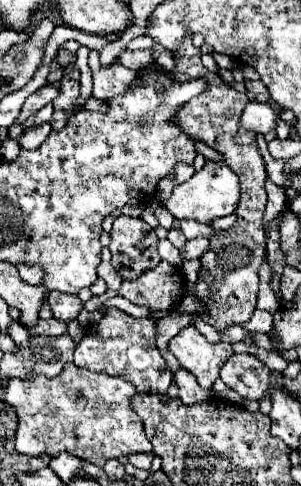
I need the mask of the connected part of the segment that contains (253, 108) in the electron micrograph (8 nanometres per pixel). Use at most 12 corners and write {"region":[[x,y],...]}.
{"region":[[249,102],[241,126],[255,134],[275,128],[273,106]]}

